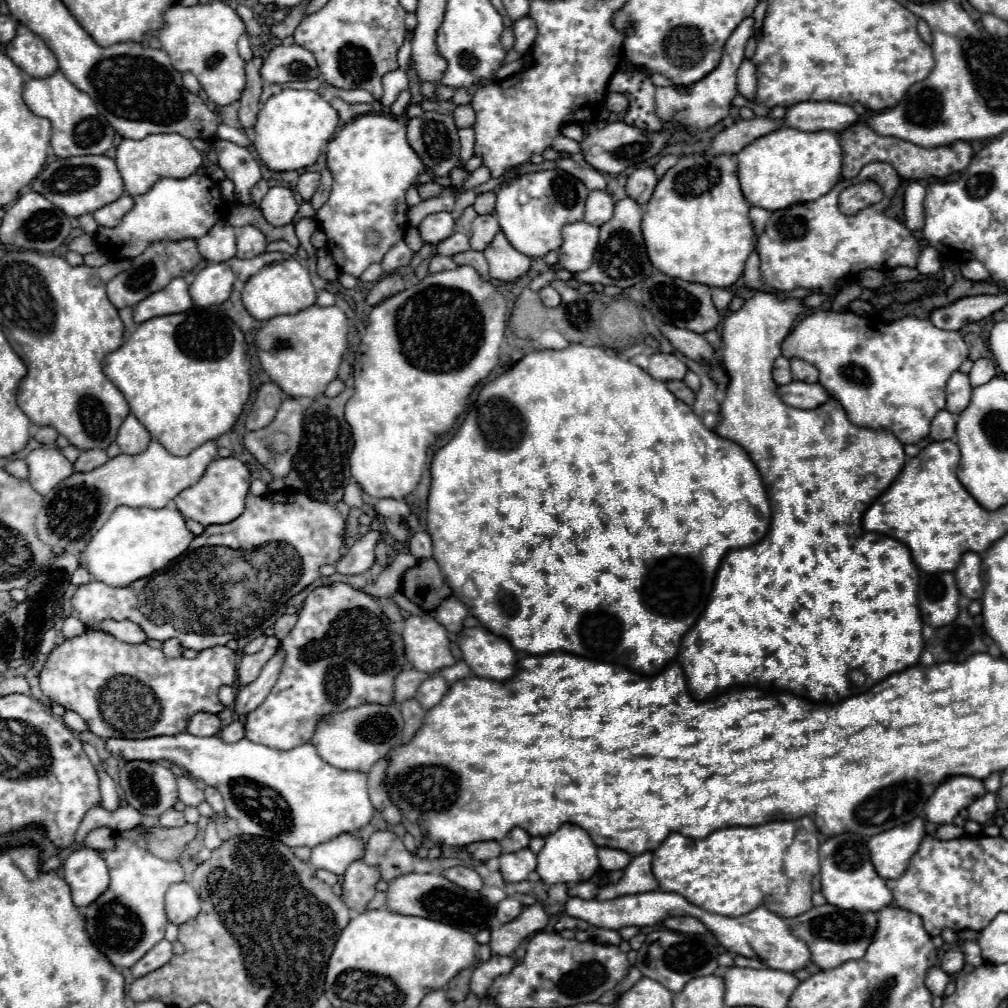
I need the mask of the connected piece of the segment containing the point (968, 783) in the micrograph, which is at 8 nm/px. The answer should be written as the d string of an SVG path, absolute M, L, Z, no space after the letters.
M954 775L952 779L944 779L944 783L936 787L932 799L928 799L928 803L924 805L924 815L928 821L936 825L952 823L954 817L960 813L960 809L968 807L984 793L986 789L980 779Z

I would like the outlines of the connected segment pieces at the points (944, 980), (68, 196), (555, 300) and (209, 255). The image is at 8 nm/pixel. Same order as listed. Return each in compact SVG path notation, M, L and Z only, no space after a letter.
M932 967L926 975L926 987L930 989L930 993L934 997L942 997L944 991L946 991L946 985L950 983L950 979L952 977L948 973L944 973L940 967Z
M84 155L68 157L48 163L42 173L30 185L36 193L44 195L48 201L56 203L68 217L80 217L94 213L96 209L120 199L124 195L124 181L116 167L116 161L106 155Z
M546 285L546 287L540 289L540 299L542 299L542 303L544 303L546 307L558 307L558 305L562 303L558 291L554 291L550 285Z
M222 221L198 239L200 255L210 263L224 263L236 255L236 229Z

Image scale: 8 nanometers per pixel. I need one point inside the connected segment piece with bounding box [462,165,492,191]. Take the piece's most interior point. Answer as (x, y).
(481, 174)

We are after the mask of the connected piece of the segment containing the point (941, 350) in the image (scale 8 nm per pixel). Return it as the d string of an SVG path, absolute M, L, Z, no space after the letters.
M814 311L806 315L782 343L782 355L800 357L820 371L820 385L830 397L838 399L848 411L848 419L858 427L884 427L892 431L900 443L918 443L928 437L930 421L938 411L946 407L946 381L956 373L962 361L968 357L968 347L958 331L944 331L930 323L930 319L904 317L894 323L872 323L866 317L858 317L852 311Z

